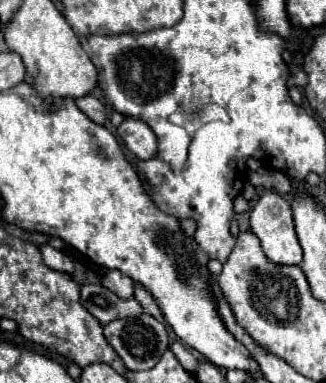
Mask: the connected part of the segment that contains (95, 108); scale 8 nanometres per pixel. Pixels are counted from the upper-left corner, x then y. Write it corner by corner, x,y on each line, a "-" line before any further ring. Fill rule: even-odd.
88,94
88,96
84,96
84,98
78,98
76,104
78,104
78,108
80,108
90,120
94,120
96,124
104,124
104,122
106,122
106,106
104,106
98,98
94,98
92,94

